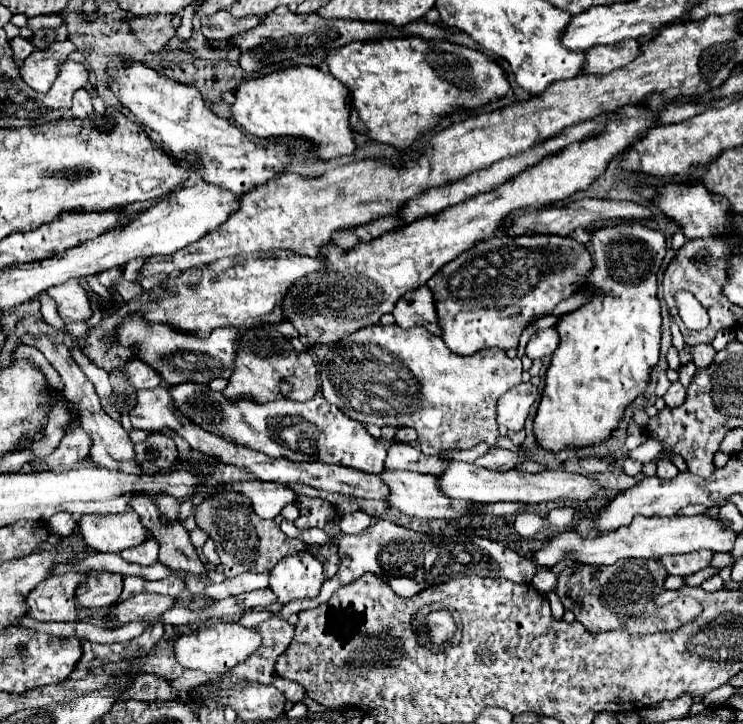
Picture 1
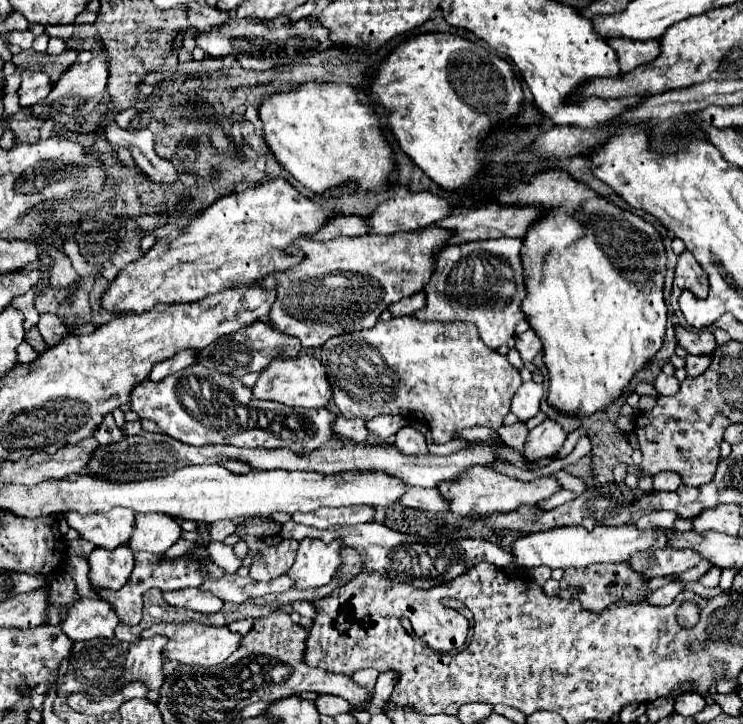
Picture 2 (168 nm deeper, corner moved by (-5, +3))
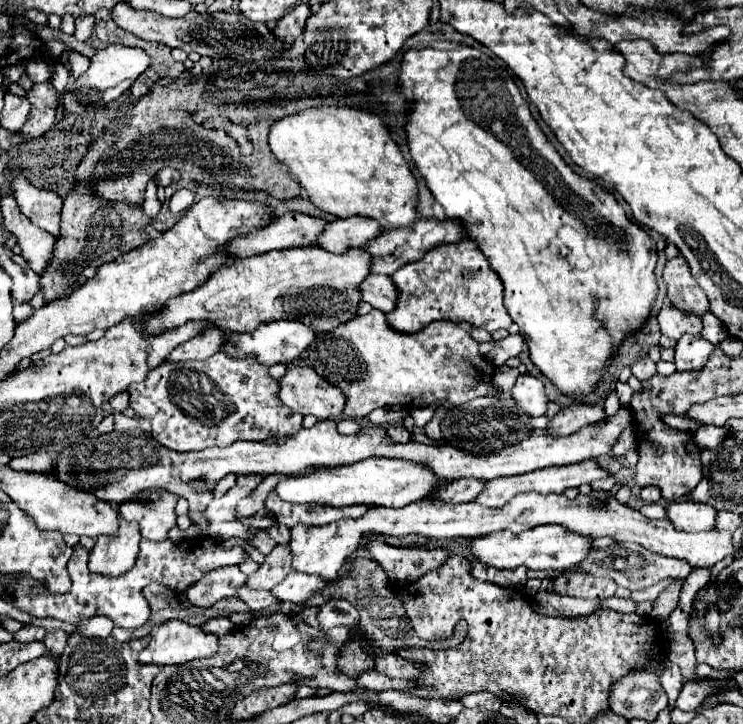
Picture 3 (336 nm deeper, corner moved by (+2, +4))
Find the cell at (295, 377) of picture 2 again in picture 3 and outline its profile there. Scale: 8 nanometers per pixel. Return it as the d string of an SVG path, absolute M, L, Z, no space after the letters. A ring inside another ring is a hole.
M291 368L279 384L281 402L303 416L313 414L317 420L337 420L343 414L343 392L321 378L313 368Z

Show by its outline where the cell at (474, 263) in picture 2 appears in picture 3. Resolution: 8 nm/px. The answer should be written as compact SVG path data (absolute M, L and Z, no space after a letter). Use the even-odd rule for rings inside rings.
M471 240L435 246L423 256L423 260L397 270L391 280L399 296L395 308L385 314L385 320L395 332L415 334L433 320L451 320L457 324L469 322L471 326L485 328L487 332L507 328L501 280Z

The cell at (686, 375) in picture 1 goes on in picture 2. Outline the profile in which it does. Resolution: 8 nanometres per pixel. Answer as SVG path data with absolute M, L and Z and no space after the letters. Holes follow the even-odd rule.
M686 355L686 373L688 377L698 377L700 373L704 373L710 365L710 357L702 357L702 355Z

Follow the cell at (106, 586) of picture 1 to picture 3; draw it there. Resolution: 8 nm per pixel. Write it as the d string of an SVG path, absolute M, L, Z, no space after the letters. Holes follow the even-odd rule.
M119 518L117 536L101 534L89 556L89 570L105 576L121 576L137 562L141 532L137 522L125 522Z

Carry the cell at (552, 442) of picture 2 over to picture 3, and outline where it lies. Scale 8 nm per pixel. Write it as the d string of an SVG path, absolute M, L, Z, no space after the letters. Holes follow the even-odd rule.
M575 402L571 406L565 406L549 424L549 434L573 434L573 430L579 430L581 426L595 424L603 420L605 406L603 404L583 404Z

